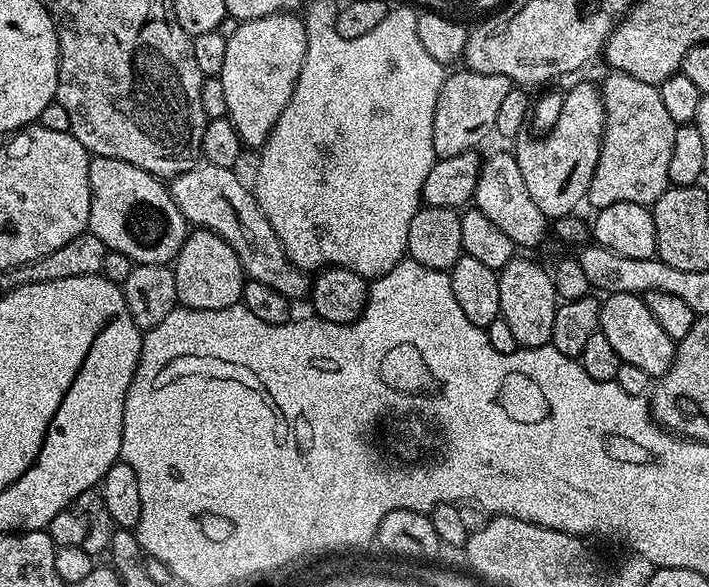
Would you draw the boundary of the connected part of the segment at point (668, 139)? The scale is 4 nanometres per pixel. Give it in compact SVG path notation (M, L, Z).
M609 71L599 85L604 103L604 133L600 139L598 166L588 187L587 203L599 210L614 202L652 205L669 187L670 154L677 125L662 103L655 84L638 82L625 72Z

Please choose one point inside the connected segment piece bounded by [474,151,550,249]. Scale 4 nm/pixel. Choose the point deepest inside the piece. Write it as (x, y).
(501, 194)

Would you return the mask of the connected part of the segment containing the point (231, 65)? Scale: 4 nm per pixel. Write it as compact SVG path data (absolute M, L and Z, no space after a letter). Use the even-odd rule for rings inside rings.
M279 12L270 14L266 18L243 21L235 31L235 35L231 35L226 42L226 62L222 62L219 77L223 88L226 89L227 119L231 120L233 126L238 130L241 145L245 149L263 148L264 143L268 141L270 130L274 130L282 110L286 110L286 106L294 94L298 74L304 65L307 41L303 19L296 12Z

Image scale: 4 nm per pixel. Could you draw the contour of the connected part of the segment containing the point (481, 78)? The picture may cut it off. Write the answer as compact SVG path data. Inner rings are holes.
M461 70L453 74L445 75L444 85L442 90L438 94L438 106L434 106L434 150L436 151L439 159L445 160L446 158L454 158L454 154L462 154L463 152L471 152L479 149L479 144L487 138L488 135L492 136L496 131L496 121L498 110L501 107L501 103L505 100L506 94L510 93L510 90L514 87L513 82L510 78L506 78L502 74L478 74L477 72L469 72L467 70Z

